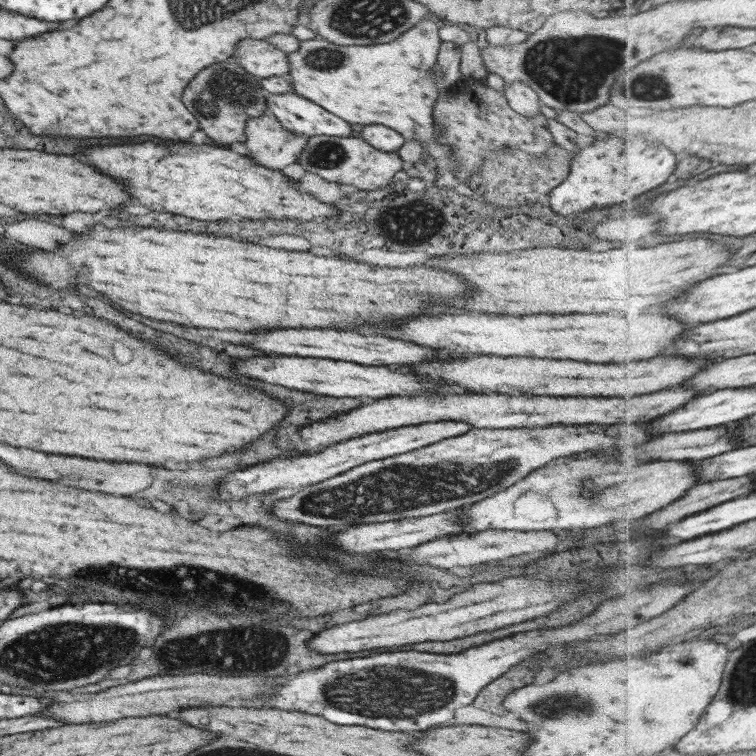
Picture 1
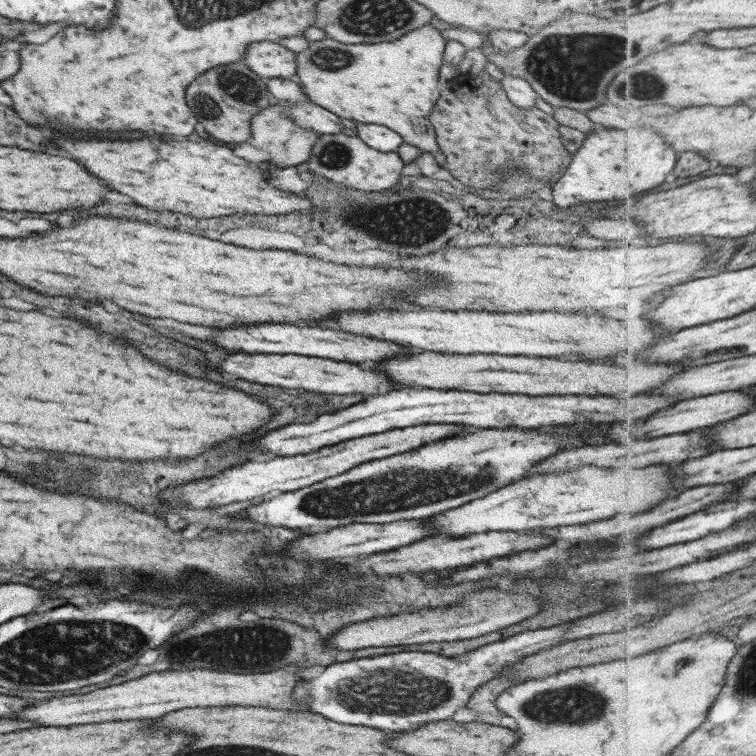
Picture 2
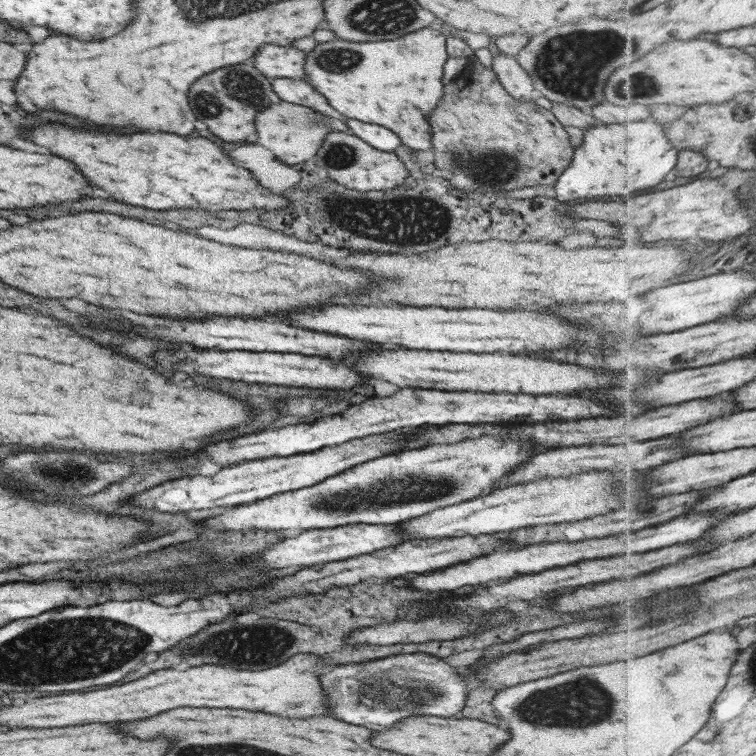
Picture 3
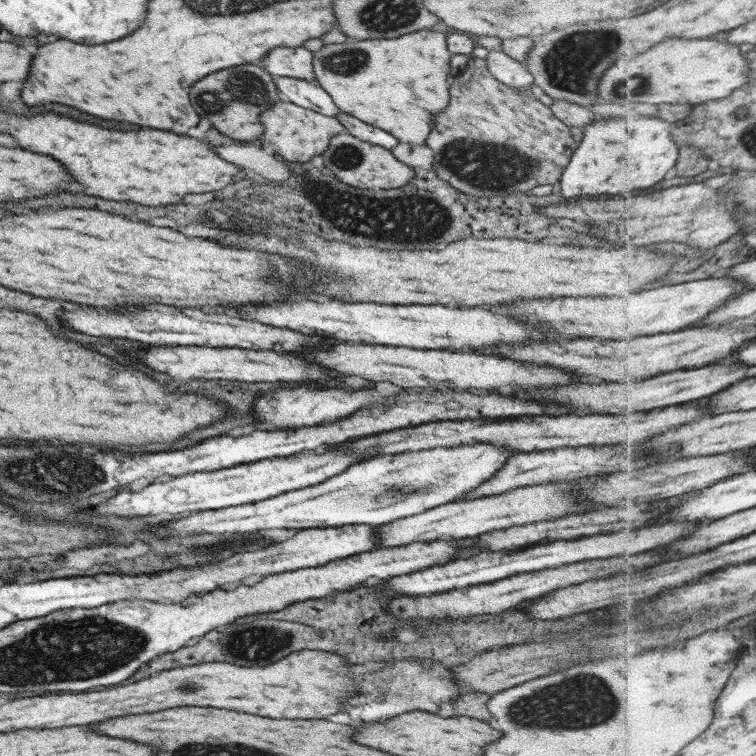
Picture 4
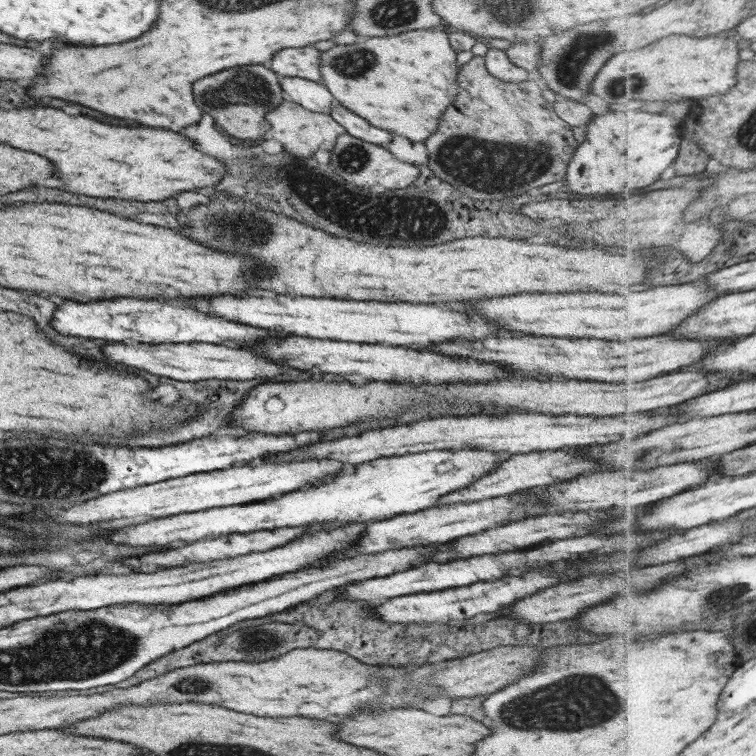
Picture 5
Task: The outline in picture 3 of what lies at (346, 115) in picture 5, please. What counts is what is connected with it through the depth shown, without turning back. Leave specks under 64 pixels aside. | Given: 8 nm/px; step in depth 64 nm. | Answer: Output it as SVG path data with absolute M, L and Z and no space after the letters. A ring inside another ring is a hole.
M345 118L345 120L346 126L352 131L352 135L361 138L364 142L378 150L394 152L401 146L400 138L383 126L360 122L353 118Z

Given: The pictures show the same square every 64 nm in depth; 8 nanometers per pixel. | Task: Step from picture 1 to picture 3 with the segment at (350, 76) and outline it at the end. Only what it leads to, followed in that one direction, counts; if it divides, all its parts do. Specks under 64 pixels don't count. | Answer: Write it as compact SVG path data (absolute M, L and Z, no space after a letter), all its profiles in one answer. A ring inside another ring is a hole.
M433 25L396 40L350 42L336 39L318 43L307 53L305 80L345 117L378 124L394 132L402 145L412 150L430 151L433 146L428 114L445 96L442 76L449 58L447 37L447 30Z

